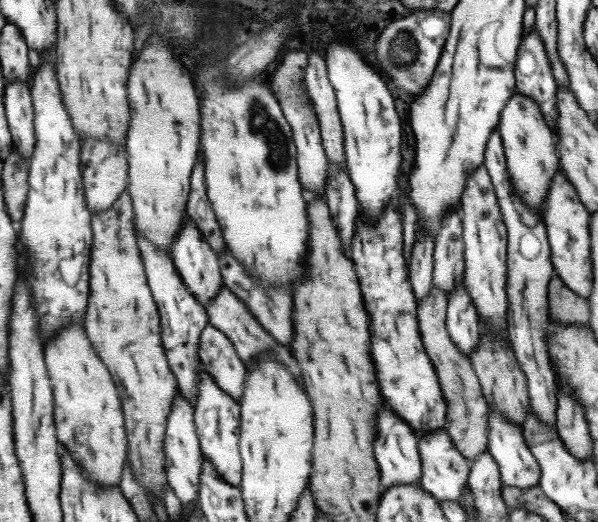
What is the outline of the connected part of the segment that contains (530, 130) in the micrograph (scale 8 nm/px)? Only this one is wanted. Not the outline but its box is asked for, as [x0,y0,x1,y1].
[496,92,559,217]

